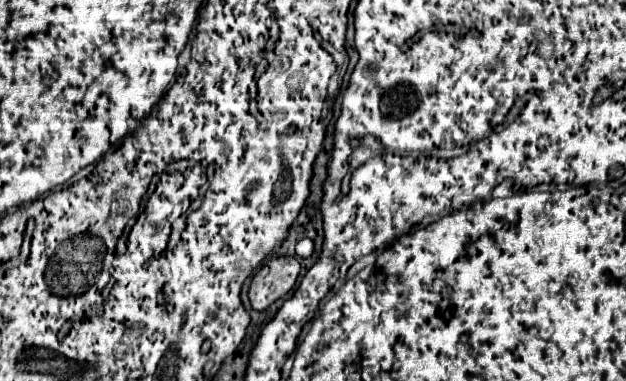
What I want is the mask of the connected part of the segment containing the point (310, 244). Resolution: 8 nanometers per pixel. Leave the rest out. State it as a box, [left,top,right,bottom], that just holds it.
[296,238,314,258]

